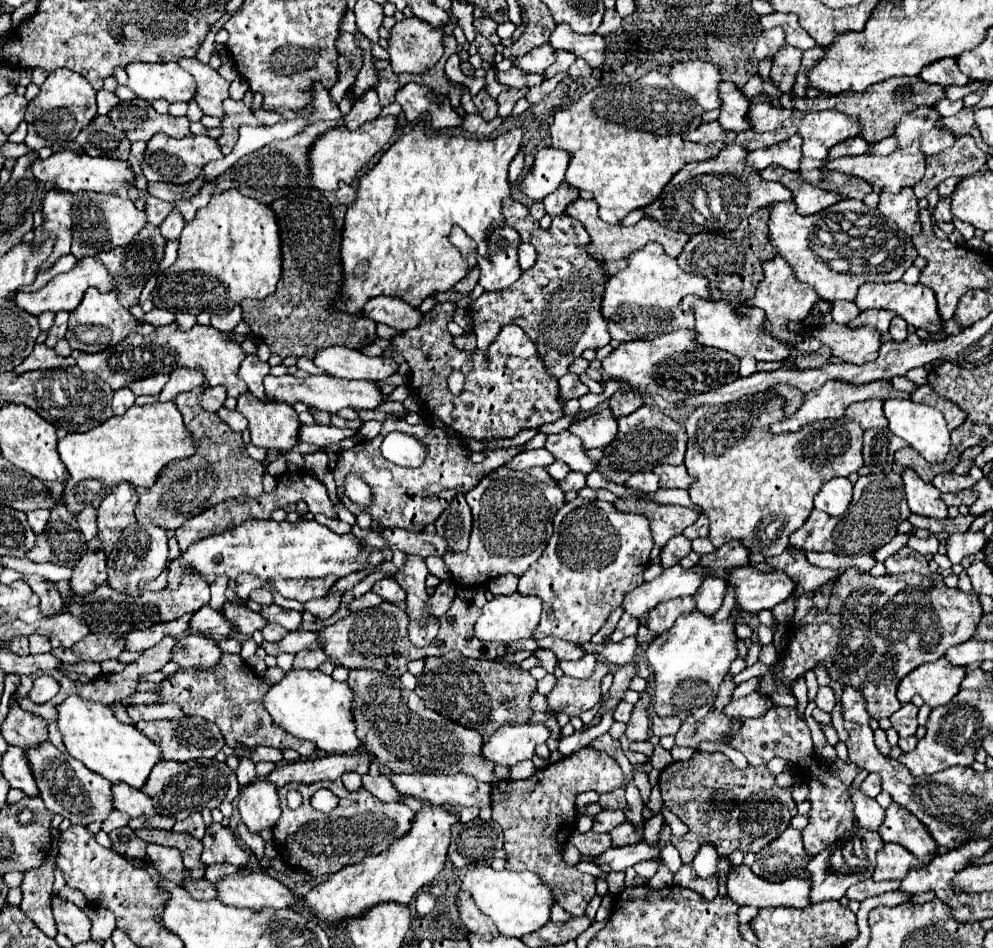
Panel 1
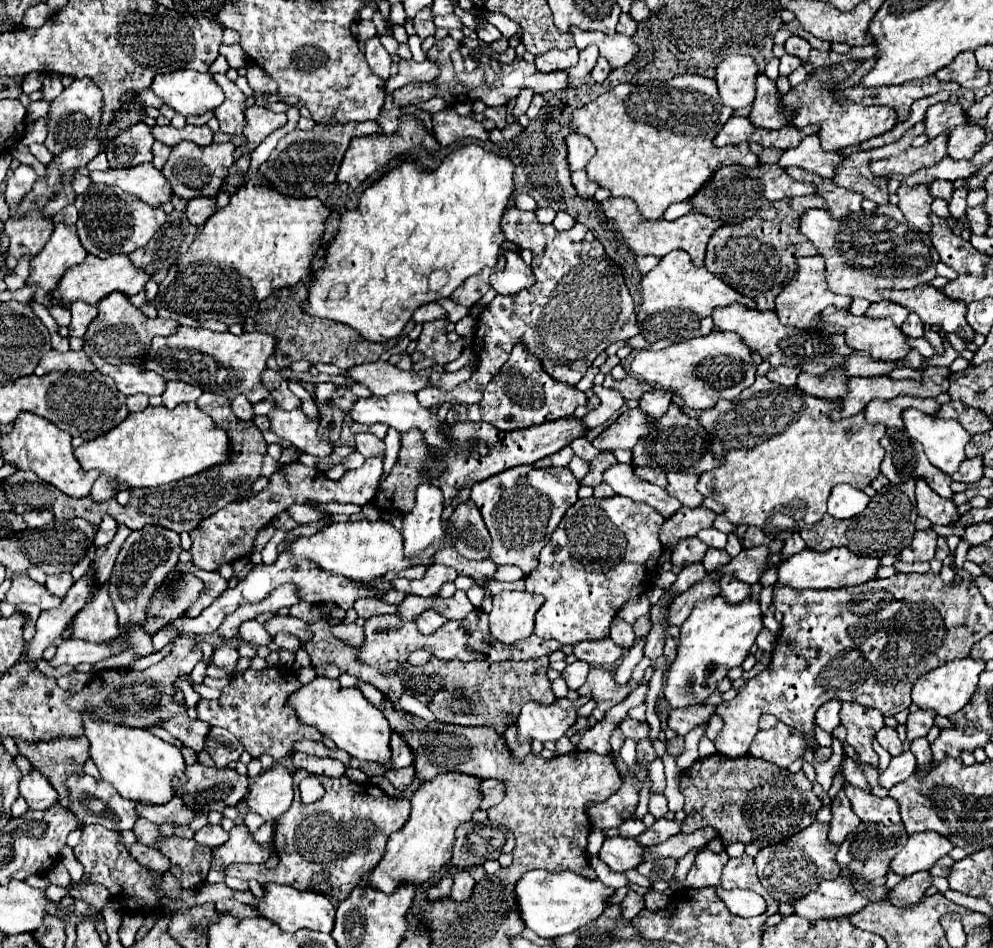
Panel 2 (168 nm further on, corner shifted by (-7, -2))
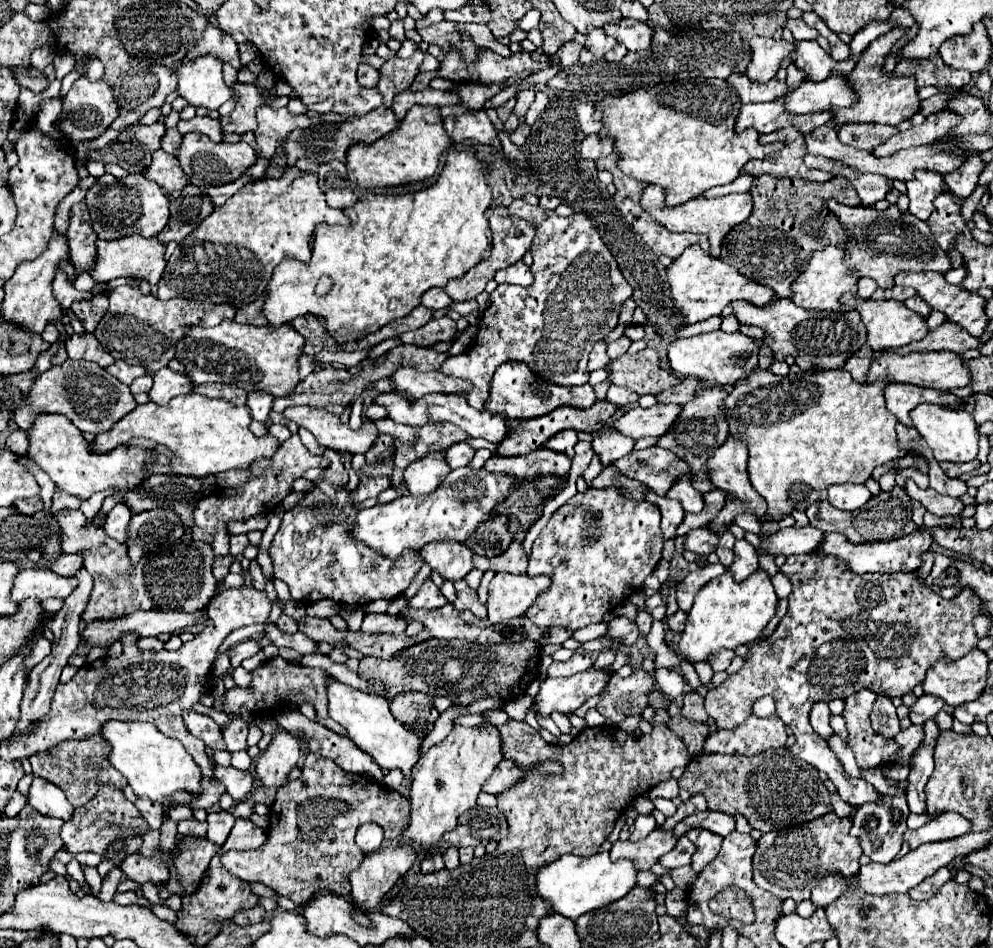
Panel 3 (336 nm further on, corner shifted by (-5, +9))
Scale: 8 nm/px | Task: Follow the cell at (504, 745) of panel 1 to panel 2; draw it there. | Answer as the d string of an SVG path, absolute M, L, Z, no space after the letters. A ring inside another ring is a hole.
M530 701L522 707L522 713L518 717L518 735L520 741L526 739L540 739L546 741L558 741L574 723L576 723L576 707L562 709L556 701L550 705L542 705L536 701Z

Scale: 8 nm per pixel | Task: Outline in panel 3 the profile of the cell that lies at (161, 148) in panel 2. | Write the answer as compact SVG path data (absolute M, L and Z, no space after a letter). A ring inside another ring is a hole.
M170 128L170 130L166 130L166 134L162 138L162 150L168 154L176 154L180 148L180 142L182 142L182 134L176 128Z

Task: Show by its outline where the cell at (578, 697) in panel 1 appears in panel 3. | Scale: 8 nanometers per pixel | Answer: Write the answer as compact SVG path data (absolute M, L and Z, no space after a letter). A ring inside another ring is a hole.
M636 670L628 678L620 678L614 672L614 676L610 678L608 694L604 696L604 704L600 704L598 710L604 714L604 718L618 724L626 716L642 714L642 710L648 706L646 694L652 688L654 688L654 680L644 670Z

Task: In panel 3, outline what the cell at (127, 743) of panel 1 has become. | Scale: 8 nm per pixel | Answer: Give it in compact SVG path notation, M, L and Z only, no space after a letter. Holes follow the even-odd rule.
M108 720L102 724L100 730L102 738L110 746L108 762L126 776L128 784L132 786L136 796L150 798L154 802L160 802L164 806L170 804L168 796L186 790L190 794L200 792L200 768L196 766L194 758L184 750L180 740L164 736L154 724L150 722L120 722L120 720Z

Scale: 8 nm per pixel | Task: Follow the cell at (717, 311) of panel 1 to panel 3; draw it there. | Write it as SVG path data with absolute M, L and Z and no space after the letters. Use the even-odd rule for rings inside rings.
M772 300L766 306L752 306L748 302L732 302L734 316L740 324L754 324L764 332L764 344L772 350L776 360L794 356L802 368L840 368L852 354L866 344L866 334L856 310L850 312L824 312L804 310L792 300Z

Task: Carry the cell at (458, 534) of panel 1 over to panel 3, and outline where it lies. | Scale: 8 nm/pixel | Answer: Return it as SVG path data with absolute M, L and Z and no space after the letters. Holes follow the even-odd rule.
M500 514L490 516L488 520L480 522L478 528L464 540L464 544L480 556L500 556L510 546L512 538L506 528L506 518Z

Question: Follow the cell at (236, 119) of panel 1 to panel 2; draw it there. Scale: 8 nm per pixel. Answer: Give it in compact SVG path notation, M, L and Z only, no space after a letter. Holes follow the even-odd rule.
M252 105L246 109L246 125L244 125L244 135L248 137L248 143L236 149L236 157L250 155L262 139L266 139L272 131L280 129L286 125L286 115L284 113L274 113L266 107Z

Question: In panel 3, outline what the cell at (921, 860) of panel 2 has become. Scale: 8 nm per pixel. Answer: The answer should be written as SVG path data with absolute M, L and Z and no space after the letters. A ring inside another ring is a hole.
M944 812L942 816L932 818L928 824L924 824L918 830L906 830L904 842L910 848L918 848L926 842L952 840L952 838L964 836L966 832L970 832L970 824L966 824L966 820L962 820L962 816L958 816L954 812Z

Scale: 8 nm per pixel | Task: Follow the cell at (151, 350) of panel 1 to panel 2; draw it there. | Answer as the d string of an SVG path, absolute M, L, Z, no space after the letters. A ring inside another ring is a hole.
M178 327L174 335L156 337L152 341L144 365L164 379L182 379L186 383L200 385L202 391L216 391L216 395L224 395L228 399L242 393L250 399L250 403L260 403L270 395L262 383L262 371L266 369L266 361L274 355L276 343L278 339L266 333L232 335L230 331L214 333L208 329Z

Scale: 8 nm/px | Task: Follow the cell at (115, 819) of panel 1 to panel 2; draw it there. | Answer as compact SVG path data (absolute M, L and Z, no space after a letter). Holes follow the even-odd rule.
M138 819L136 825L134 825L134 833L136 833L138 841L144 843L146 847L158 849L158 841L162 839L162 835L160 835L156 823L150 823L150 821L146 821L146 819Z

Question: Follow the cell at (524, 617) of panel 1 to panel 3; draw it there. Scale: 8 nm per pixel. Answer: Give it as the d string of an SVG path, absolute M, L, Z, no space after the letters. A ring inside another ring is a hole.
M496 572L490 582L488 592L488 620L500 624L512 618L524 616L524 612L534 604L540 592L550 586L546 576L514 576L508 572Z

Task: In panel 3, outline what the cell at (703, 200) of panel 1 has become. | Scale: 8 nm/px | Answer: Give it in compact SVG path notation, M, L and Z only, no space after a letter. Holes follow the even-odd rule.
M784 128L774 134L762 134L762 142L772 142L772 140L784 142L784 148L778 152L778 158L768 156L764 160L750 160L742 168L742 174L750 174L750 176L770 174L774 178L804 178L818 182L826 182L832 178L830 172L810 170L804 166L802 158L806 154L806 148L804 148L804 136L798 130Z

